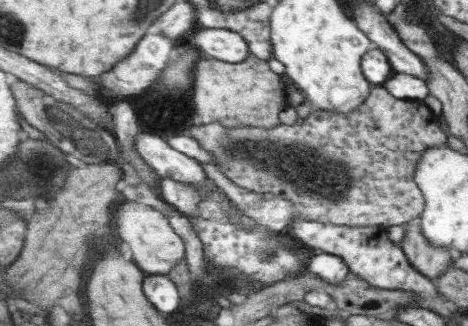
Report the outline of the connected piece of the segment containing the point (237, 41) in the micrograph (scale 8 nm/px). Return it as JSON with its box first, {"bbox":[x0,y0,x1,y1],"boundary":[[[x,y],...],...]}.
{"bbox":[189,28,249,63],"boundary":[[[221,28],[199,29],[189,37],[189,45],[195,45],[205,59],[239,63],[249,54],[247,42],[238,33]]]}

